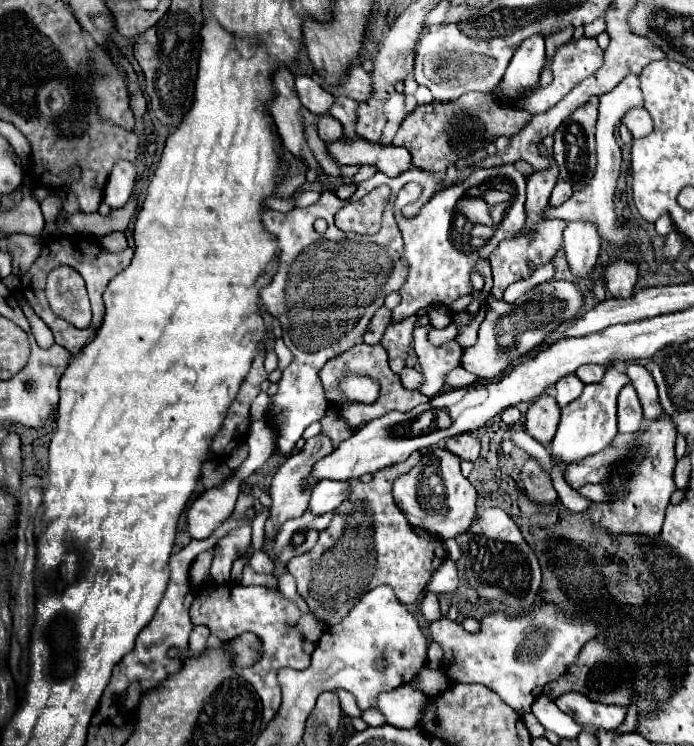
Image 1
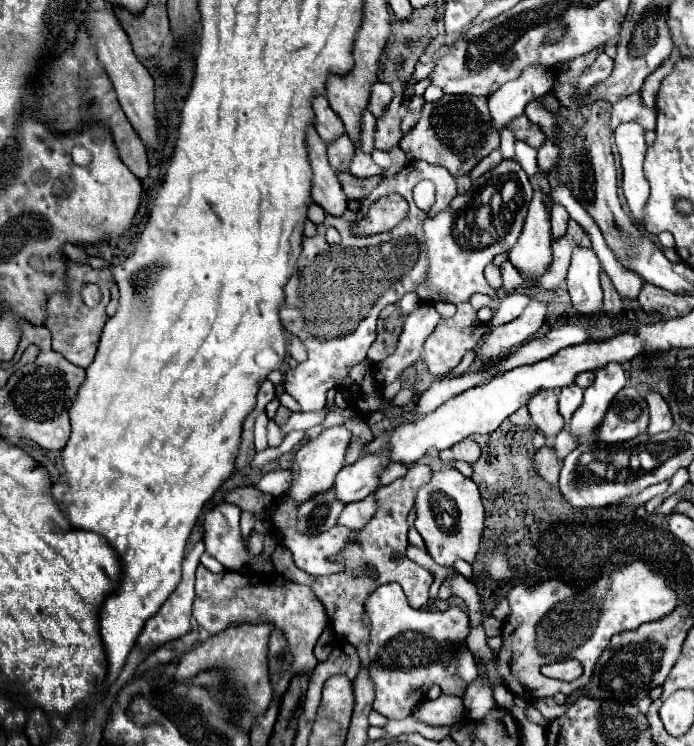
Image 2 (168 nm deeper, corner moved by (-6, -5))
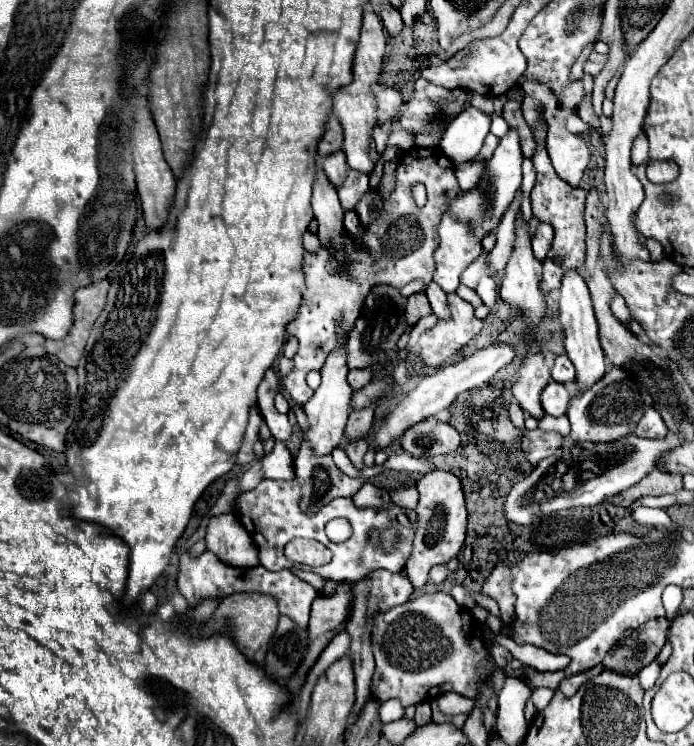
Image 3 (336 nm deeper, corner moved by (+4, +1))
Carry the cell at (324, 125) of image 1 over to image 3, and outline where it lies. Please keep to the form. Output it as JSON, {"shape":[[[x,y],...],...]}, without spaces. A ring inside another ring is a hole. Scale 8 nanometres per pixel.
{"shape":[[[342,150],[324,158],[322,168],[324,168],[324,174],[334,188],[340,188],[344,184],[346,176],[348,176],[348,164],[346,164],[346,156],[344,156]]]}

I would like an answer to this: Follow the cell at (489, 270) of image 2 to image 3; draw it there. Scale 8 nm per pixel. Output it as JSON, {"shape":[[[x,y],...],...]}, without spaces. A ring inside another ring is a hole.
{"shape":[[[522,190],[516,192],[512,204],[506,208],[498,228],[496,228],[496,246],[494,250],[490,251],[490,261],[488,261],[488,268],[491,272],[500,272],[505,269],[508,258],[512,256],[514,250],[514,220],[516,220],[516,213],[522,204]]]}

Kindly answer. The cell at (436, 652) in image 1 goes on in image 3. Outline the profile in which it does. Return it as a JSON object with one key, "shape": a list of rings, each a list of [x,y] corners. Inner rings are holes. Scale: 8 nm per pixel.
{"shape":[[[428,701],[420,702],[416,705],[414,721],[416,726],[421,727],[431,722],[431,707]]]}

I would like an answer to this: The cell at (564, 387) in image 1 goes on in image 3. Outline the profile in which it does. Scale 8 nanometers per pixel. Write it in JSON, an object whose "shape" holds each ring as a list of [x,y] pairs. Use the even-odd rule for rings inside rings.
{"shape":[[[550,380],[548,386],[542,390],[540,396],[542,402],[542,410],[550,416],[562,416],[568,410],[568,402],[570,402],[570,394],[566,390],[566,386]]]}

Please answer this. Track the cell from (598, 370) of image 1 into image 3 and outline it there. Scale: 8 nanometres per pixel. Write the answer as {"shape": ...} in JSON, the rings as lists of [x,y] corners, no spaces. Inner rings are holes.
{"shape":[[[566,354],[556,356],[554,360],[554,368],[552,368],[552,380],[560,382],[560,384],[570,384],[574,380],[576,372],[574,372],[574,364],[570,362],[570,358]]]}

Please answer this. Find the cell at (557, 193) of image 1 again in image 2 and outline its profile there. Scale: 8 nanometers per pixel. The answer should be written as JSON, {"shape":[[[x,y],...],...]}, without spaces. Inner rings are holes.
{"shape":[[[554,204],[552,206],[552,234],[554,234],[554,238],[564,234],[564,230],[568,226],[568,220],[570,220],[570,216],[568,216],[566,208],[560,206],[560,204]]]}

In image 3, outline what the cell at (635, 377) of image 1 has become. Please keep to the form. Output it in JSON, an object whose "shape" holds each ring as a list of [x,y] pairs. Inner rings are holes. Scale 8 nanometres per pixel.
{"shape":[[[644,408],[644,416],[642,420],[638,422],[636,426],[636,436],[640,438],[648,438],[648,440],[654,440],[654,438],[666,438],[668,434],[668,428],[664,426],[662,418],[658,416],[658,412],[654,412],[654,408]]]}

